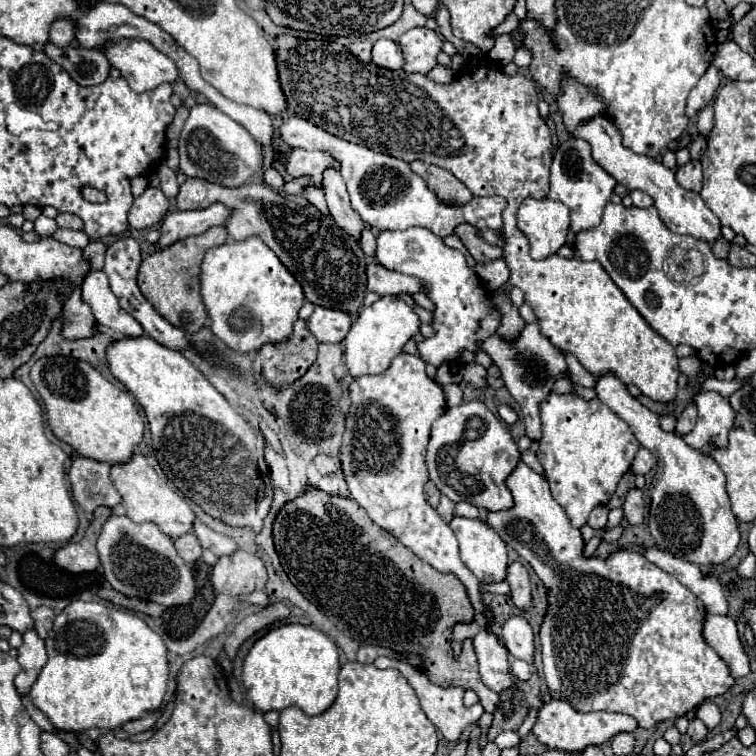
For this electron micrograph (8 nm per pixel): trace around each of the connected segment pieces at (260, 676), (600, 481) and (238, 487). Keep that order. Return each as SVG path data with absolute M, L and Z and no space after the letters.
M285 623L267 631L259 637L243 659L243 685L247 689L247 699L253 707L261 711L281 711L285 707L299 707L307 715L319 715L327 711L337 697L337 675L339 675L339 649L337 645L319 629L309 625Z
M549 393L541 403L543 437L537 459L547 473L553 499L563 507L573 527L583 527L593 507L607 505L621 477L629 471L641 443L629 425L599 399L585 401L577 393Z
M149 335L115 341L107 349L107 359L113 377L121 381L143 407L153 437L153 449L167 479L213 519L229 527L247 527L259 533L273 501L263 433L255 429L247 419L243 419L243 415L235 407L231 407L229 401L205 379L205 375L197 367L193 367L179 351L163 347Z

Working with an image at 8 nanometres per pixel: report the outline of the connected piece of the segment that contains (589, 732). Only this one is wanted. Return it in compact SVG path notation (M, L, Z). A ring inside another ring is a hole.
M553 699L539 709L539 717L537 717L537 723L533 727L533 733L549 749L561 749L561 751L573 753L573 751L583 751L589 745L601 745L621 731L635 731L635 727L637 727L637 721L631 715L609 713L609 711L579 713L567 701L555 701Z

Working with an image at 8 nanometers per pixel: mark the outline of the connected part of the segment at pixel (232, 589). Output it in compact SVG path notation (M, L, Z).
M235 551L229 557L219 557L211 571L211 585L215 591L225 595L241 595L251 593L255 587L263 589L267 579L265 565L257 555L249 555L245 551Z

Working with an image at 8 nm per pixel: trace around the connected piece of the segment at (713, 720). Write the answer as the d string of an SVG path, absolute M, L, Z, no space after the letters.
M705 701L705 703L697 709L697 717L699 717L709 729L713 729L713 727L717 727L719 721L721 721L721 711L719 711L719 707L717 707L713 701Z

